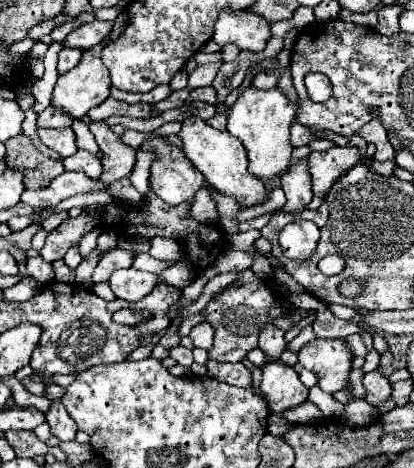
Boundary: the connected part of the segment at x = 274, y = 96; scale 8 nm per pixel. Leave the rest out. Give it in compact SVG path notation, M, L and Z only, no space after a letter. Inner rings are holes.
M248 86L238 94L228 118L228 132L244 144L250 160L250 174L260 180L272 180L290 166L290 124L294 122L294 116L296 102L292 102L278 86L270 90L258 90L254 86Z

